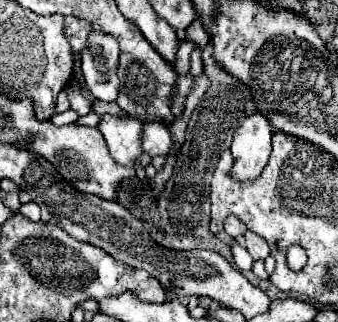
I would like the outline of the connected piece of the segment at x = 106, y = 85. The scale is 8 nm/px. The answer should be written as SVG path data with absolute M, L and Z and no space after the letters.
M90 31L88 47L82 51L82 73L86 89L100 101L116 101L120 81L116 75L120 47L110 35Z

